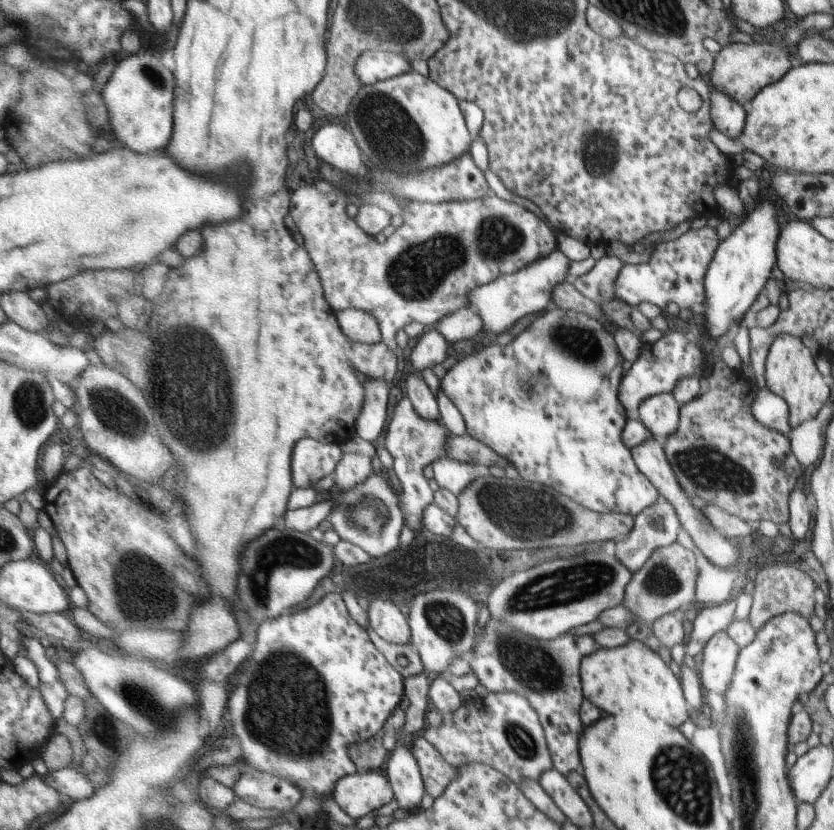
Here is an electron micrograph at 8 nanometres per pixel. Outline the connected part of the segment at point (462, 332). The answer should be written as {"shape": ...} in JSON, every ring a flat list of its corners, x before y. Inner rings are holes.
{"shape":[[466,307,447,314,436,324,438,329,450,342,473,339,483,329,483,320,475,308]]}

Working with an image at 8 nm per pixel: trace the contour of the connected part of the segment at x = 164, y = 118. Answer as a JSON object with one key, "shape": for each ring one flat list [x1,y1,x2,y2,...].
{"shape":[[154,54,122,56,122,62,103,87,103,96,109,114,110,129,116,138,130,150,141,155,164,152,172,136,172,94,174,76]]}

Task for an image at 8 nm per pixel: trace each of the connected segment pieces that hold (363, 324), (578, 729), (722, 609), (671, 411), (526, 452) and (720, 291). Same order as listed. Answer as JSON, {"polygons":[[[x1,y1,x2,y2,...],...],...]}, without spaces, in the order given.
{"polygons":[[[362,309,335,311,342,332,351,340,373,345,381,341,377,318]],[[489,621,482,634,477,626,476,629,478,633,475,638,475,649,470,654,472,656,471,672,478,678,479,683,487,688,490,693,514,691,526,697,539,714,539,721,543,726,547,747,553,760,553,768,565,777,572,771,583,774,578,750,579,736,582,734,584,727,579,710,584,699,579,670,582,657,592,654,599,648,594,639,591,635,578,636,572,633,549,641,535,639,508,626,505,622]],[[732,596,728,601,717,606,708,604,707,607,701,609,695,616,690,640,685,645,685,652,690,656,703,652,703,648,711,636,727,630,729,624,734,620,736,607,737,603]],[[672,393,651,396,639,406,640,422,652,436,670,436,679,425,679,402]],[[551,305,540,317,537,317,531,325,519,334,507,346,486,345,481,350,476,348,472,354,462,360,450,369,441,381,443,390,442,395,446,395,456,405,456,408,462,414,468,436,483,442,489,446,496,454,502,456,506,463,515,466,520,472,520,477,528,482,540,483,550,488,554,488,564,496,571,498,578,504,587,509,599,512,622,513,635,517,645,508,652,506,658,498,659,492,654,485,640,472,631,455,631,449,626,448,622,442,621,432,627,421,626,413,618,398,622,373,623,356,616,346,611,330,605,329,598,319,592,318,584,313,577,311,565,311]],[[766,202,734,223,730,236,717,246,704,277,706,310,703,312,706,335,713,342,725,335,732,324,739,324,751,310,776,266,779,230,776,209]]]}

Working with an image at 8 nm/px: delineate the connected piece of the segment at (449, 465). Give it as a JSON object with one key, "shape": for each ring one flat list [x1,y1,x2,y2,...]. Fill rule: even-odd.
{"shape":[[441,458,432,464,434,471,434,486,449,490,455,495,461,493,472,480,470,464,462,463,452,458]]}

